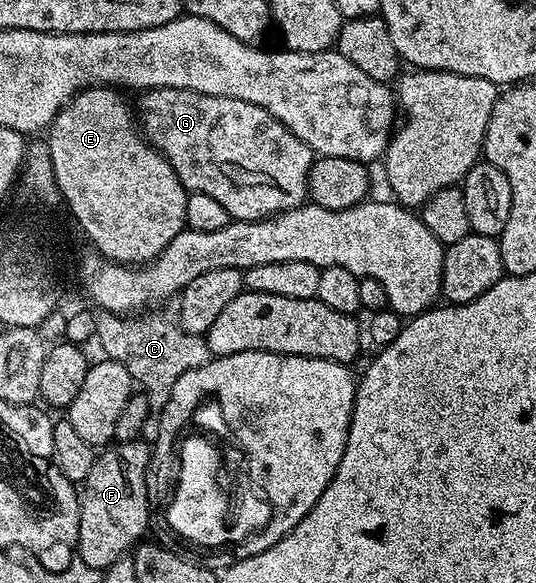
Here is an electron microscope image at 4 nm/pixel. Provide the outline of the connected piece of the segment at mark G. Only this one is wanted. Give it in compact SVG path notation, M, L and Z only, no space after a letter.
M148 88L141 96L142 101L136 104L140 131L148 143L170 163L172 170L176 170L187 193L208 194L220 202L224 210L228 210L231 221L263 220L307 203L308 178L316 153L300 142L300 138L296 138L288 126L272 118L268 110L240 98L200 94L179 88Z

